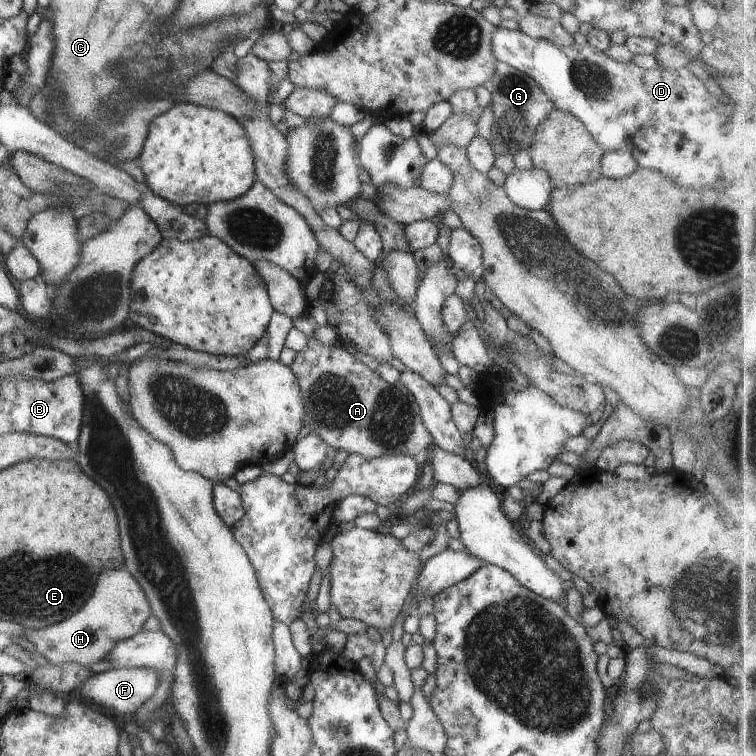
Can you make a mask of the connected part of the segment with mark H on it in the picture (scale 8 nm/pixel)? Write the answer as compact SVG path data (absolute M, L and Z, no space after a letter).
M102 570L96 580L92 596L85 600L78 612L72 613L68 620L46 626L46 628L29 630L24 637L34 645L48 665L62 666L66 663L78 663L82 666L96 664L106 659L108 652L119 642L132 638L142 630L150 616L152 608L136 578L127 570Z

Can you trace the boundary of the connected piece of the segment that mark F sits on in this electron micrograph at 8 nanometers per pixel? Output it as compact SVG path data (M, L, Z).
M121 668L93 674L92 678L84 680L81 685L78 684L76 688L72 689L75 689L82 698L86 698L94 704L120 712L120 714L132 714L151 696L154 696L154 692L158 688L158 682L160 682L160 674L155 670L148 670L148 668Z

